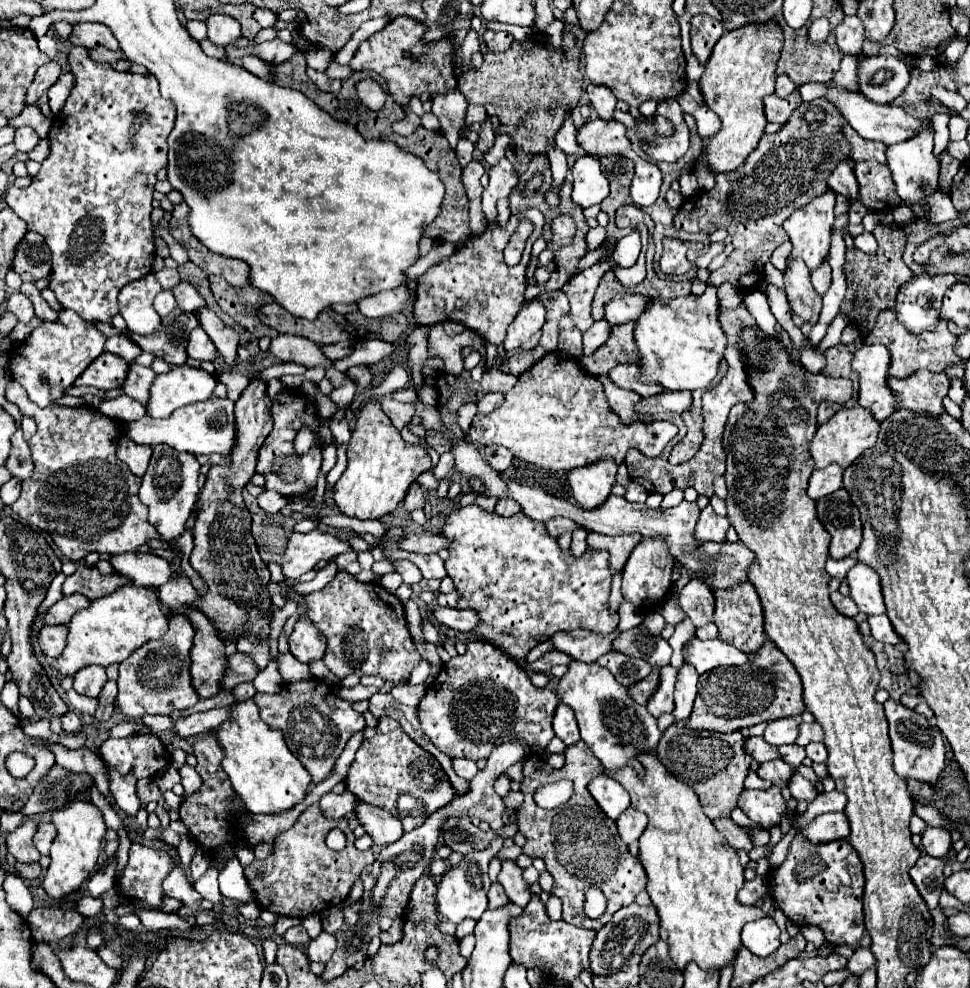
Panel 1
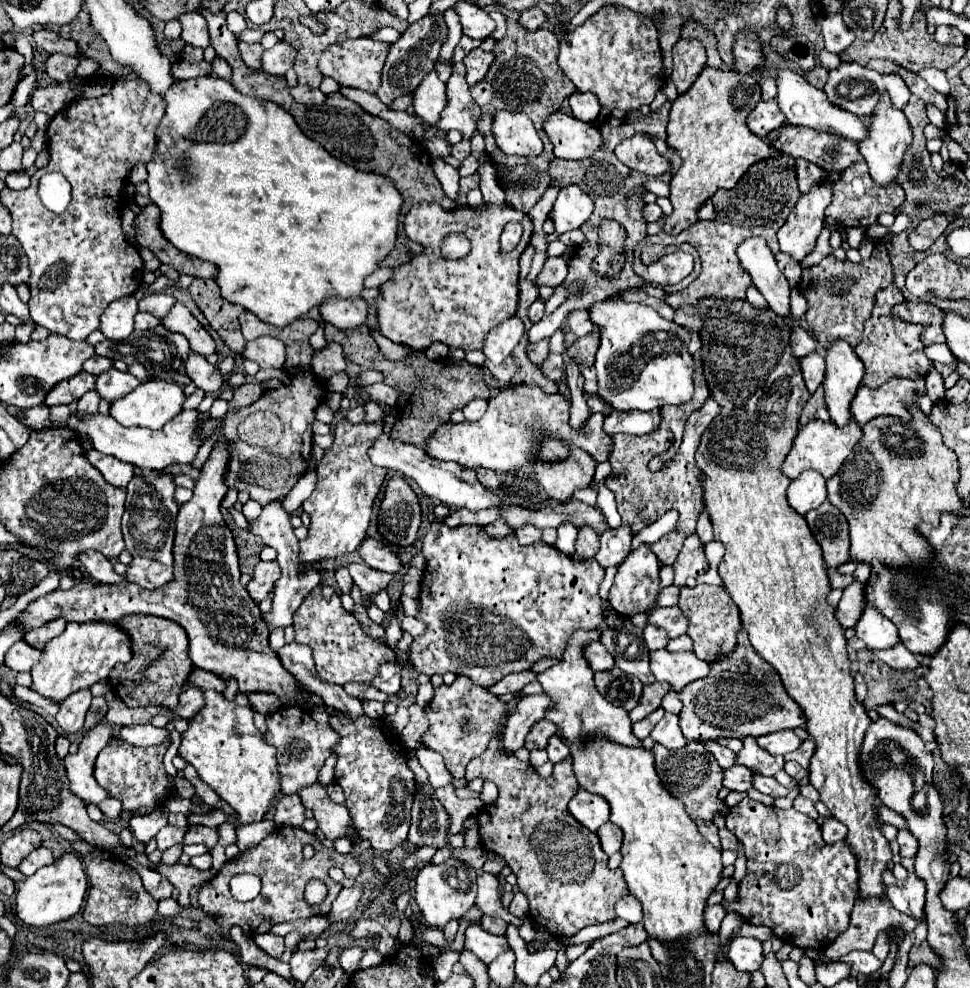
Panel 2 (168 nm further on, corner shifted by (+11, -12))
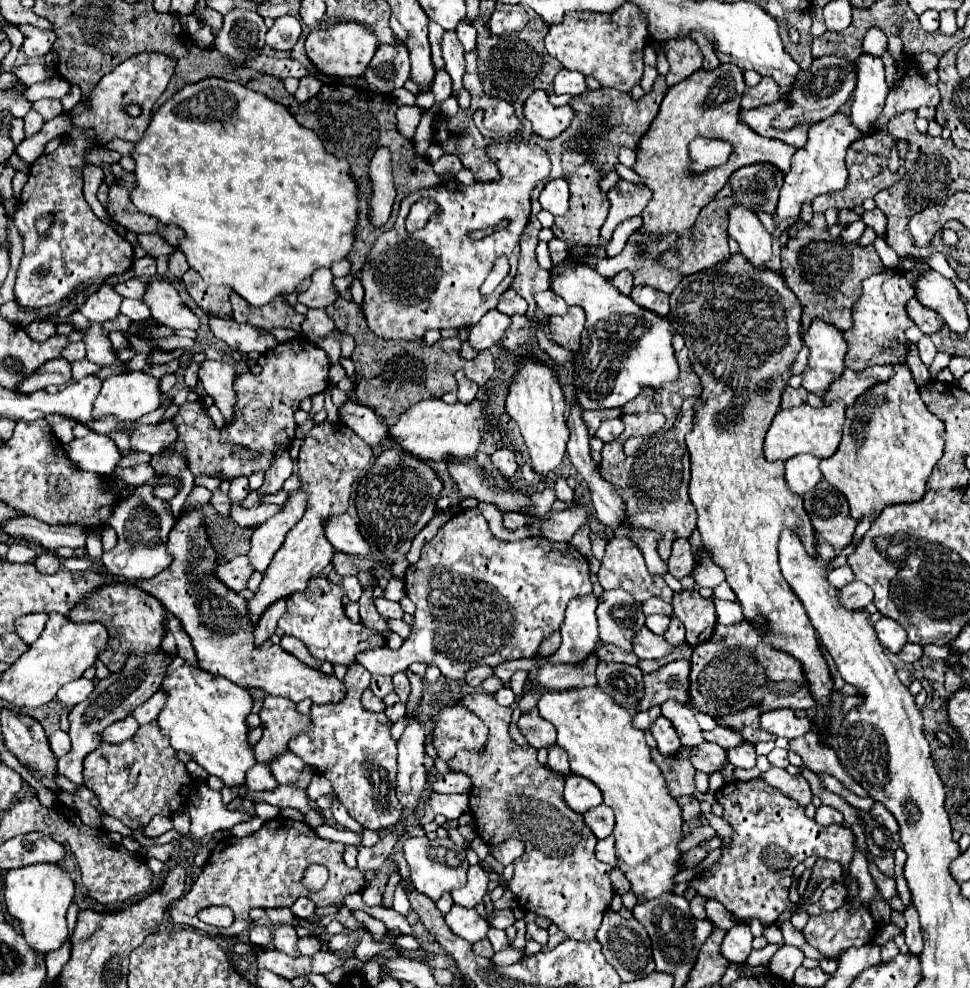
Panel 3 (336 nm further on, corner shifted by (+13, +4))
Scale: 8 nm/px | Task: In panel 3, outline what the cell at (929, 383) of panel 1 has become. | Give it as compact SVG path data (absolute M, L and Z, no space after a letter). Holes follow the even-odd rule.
M883 364L883 366L871 366L865 368L861 372L855 370L845 370L843 376L835 382L835 388L831 388L831 392L827 392L827 396L823 396L825 404L833 402L833 400L843 400L847 406L855 404L855 400L867 392L867 388L873 388L877 384L883 384L885 380L889 380L893 376L893 366L891 364Z

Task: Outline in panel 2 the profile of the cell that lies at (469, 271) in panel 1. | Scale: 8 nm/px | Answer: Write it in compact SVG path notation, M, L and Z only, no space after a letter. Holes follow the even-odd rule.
M415 204L403 220L403 232L409 240L421 244L423 252L395 268L391 280L379 286L379 332L391 342L403 344L415 352L427 350L433 342L443 342L449 348L481 350L487 332L515 316L519 261L529 244L531 230L533 222L529 214L509 208L507 204L481 204L475 208L455 206L453 210L443 210L439 204ZM511 220L517 220L523 226L523 236L515 250L503 254L499 248L499 236L503 226ZM449 232L461 232L471 240L469 256L457 262L441 256L439 246Z

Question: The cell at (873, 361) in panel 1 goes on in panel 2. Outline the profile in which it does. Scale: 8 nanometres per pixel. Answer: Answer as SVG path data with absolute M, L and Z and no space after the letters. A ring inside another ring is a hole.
M835 340L825 350L825 406L831 422L837 426L845 426L851 420L849 406L863 380L863 374L863 362L845 340Z

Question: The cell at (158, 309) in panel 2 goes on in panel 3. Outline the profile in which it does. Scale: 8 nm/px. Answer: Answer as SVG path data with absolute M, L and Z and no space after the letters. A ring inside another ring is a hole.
M131 278L127 282L115 284L115 288L123 298L143 298L147 290L147 282L143 278Z

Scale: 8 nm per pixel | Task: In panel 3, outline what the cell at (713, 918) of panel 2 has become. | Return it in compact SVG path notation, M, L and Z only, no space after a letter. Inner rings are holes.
M699 894L691 900L691 912L693 912L693 916L695 916L695 918L699 918L699 920L707 918L705 902L707 902L707 898L705 898L705 896L699 896Z

